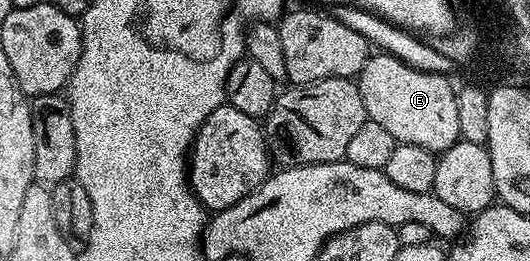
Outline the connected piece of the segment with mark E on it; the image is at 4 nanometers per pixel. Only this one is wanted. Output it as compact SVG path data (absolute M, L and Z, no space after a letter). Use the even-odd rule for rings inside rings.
M388 54L370 55L360 76L356 77L363 94L366 117L384 126L398 144L414 144L438 154L446 152L461 139L457 92L448 75L427 73Z

